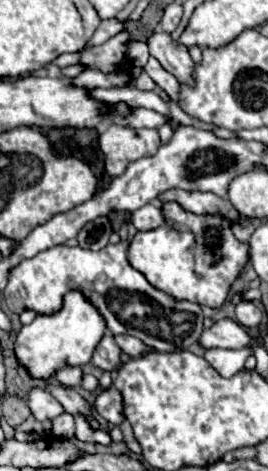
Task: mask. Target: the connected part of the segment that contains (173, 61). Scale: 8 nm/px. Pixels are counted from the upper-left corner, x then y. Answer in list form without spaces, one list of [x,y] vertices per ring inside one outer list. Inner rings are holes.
[[[155,30],[149,40],[151,56],[155,56],[165,70],[169,70],[179,82],[191,82],[191,70],[193,60],[187,54],[187,48],[183,44],[177,44],[177,40],[171,38],[165,30]]]

